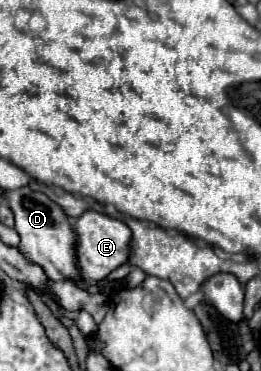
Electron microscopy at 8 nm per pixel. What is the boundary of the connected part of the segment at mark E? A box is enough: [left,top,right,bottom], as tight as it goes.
[75,210,131,282]

